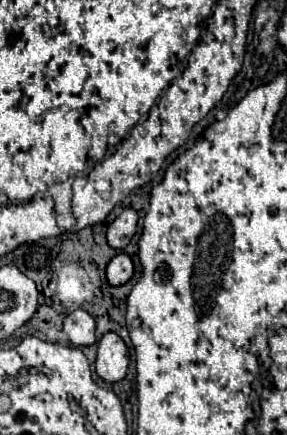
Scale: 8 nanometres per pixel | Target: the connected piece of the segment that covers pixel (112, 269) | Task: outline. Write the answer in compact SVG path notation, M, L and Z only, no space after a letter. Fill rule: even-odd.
M118 253L116 257L112 257L112 261L106 267L106 279L110 285L124 285L134 273L134 265L132 259L126 253Z

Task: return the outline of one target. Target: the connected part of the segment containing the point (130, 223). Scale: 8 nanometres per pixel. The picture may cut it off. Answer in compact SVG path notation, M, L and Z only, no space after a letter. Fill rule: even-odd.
M130 207L124 209L120 217L108 225L108 233L106 233L108 245L112 249L124 249L136 233L136 225L138 225L138 213Z

